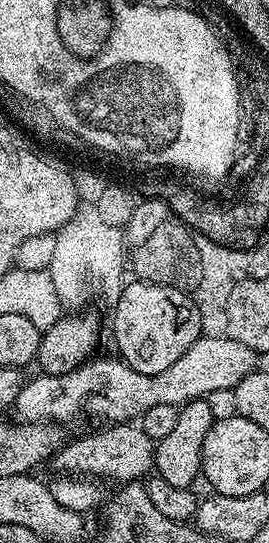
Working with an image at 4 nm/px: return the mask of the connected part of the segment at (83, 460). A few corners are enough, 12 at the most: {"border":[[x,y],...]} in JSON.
{"border":[[109,423],[51,458],[61,475],[116,483],[154,472],[155,442]]}

